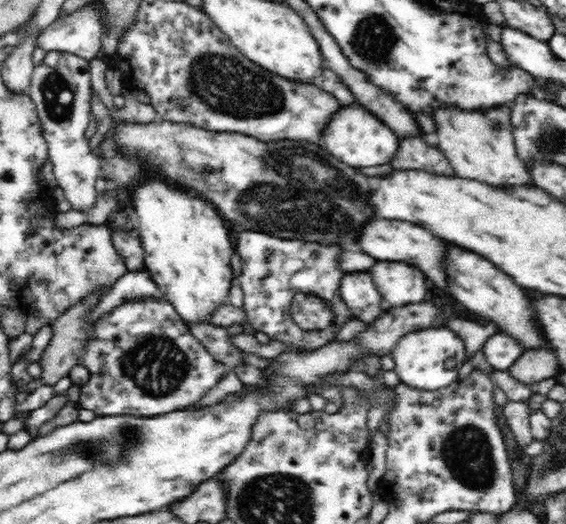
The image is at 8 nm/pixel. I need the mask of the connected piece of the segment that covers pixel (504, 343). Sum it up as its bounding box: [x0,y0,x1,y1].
[482,332,524,371]

